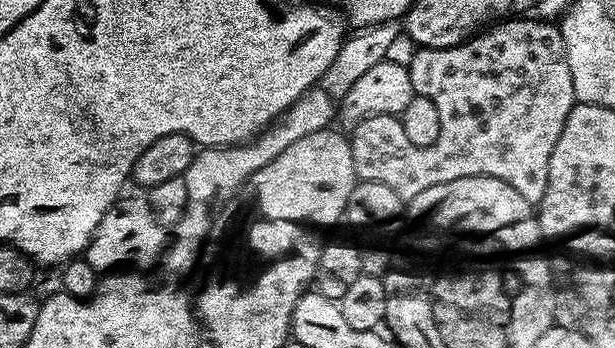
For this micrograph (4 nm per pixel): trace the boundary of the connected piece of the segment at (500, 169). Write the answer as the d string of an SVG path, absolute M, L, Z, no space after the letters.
M529 18L502 19L450 48L418 47L417 53L407 60L407 67L414 93L431 98L439 109L439 138L435 138L431 146L415 146L407 142L407 134L403 134L398 117L371 116L361 120L352 129L349 141L358 180L383 182L383 186L391 186L391 190L399 194L401 201L408 202L423 194L423 190L431 190L431 186L443 182L490 176L519 190L529 204L540 205L547 190L551 150L555 150L559 134L563 134L575 97L571 66L567 66L567 50L563 46L560 27L545 18L525 19Z

